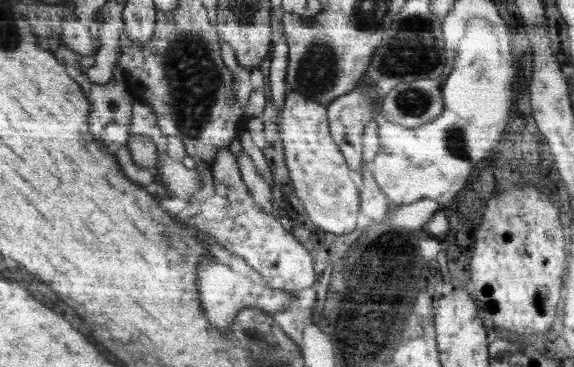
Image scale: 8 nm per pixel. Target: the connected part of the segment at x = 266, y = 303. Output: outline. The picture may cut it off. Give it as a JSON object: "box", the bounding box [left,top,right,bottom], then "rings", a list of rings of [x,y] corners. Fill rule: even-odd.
{"box":[197,251,289,332],"rings":[[[209,251],[202,257],[202,261],[198,265],[198,279],[197,291],[199,291],[199,301],[205,311],[205,317],[222,332],[225,329],[228,330],[232,319],[237,317],[243,308],[258,307],[265,313],[273,315],[273,313],[281,312],[289,307],[289,295],[283,293],[283,290],[271,291],[271,289],[265,289],[265,285],[263,287],[259,284],[255,285],[251,278],[220,263]]]}

